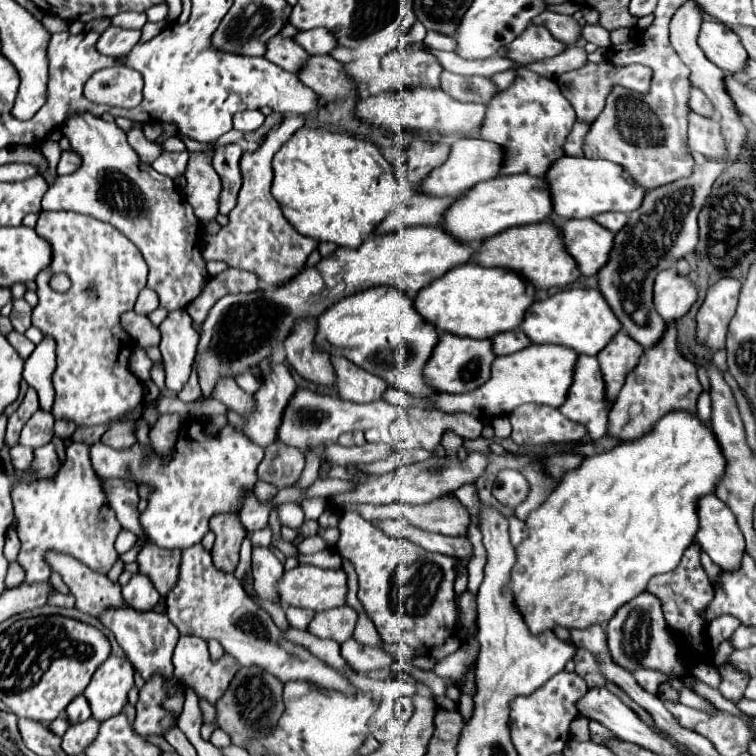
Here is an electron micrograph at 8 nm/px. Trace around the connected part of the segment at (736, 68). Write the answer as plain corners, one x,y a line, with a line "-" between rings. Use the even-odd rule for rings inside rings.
703,23
699,33
699,47
719,69
729,73
745,71
747,51
741,47
739,37
721,23

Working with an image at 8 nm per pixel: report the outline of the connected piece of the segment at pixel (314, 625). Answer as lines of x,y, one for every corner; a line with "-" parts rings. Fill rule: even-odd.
343,605
331,611
315,613
307,631
319,639
333,639
337,643
343,643
349,637
353,637
355,623
357,623
357,613
351,607

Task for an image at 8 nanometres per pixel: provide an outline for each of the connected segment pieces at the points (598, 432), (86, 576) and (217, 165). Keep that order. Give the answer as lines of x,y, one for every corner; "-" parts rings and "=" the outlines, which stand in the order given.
581,355
573,377
573,387
559,411
567,419
585,425
591,439
601,439
607,435
607,415
611,407
613,403
605,395
605,383
597,357
=
47,551
51,571
57,571
75,597
75,607
87,615
99,615
103,609
125,605
119,583
111,583
107,575
91,571
71,555
=
225,145
217,147
213,155
213,169
221,177
221,197
219,197
219,213
229,215
229,211
235,207
237,193
241,189
241,169
239,159
243,151
239,145

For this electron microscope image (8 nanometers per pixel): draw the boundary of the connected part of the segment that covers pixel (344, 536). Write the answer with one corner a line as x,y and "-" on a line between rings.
343,513
337,529
339,541
335,551
353,563
359,577
359,601
375,623
381,641
407,643
419,655
427,655
433,647
443,645
455,631
453,583
457,579
459,559
387,537
359,513

